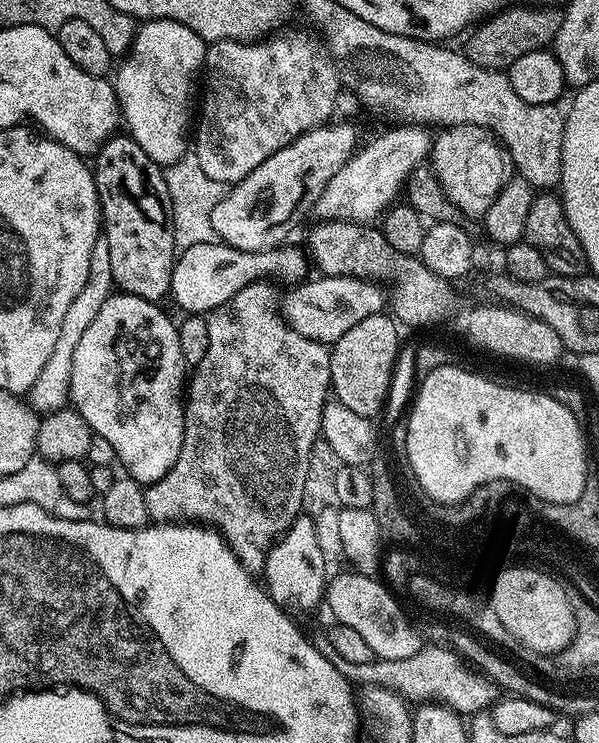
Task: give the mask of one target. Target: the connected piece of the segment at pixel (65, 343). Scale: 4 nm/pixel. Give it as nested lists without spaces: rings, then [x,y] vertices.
[[[103,238],[97,240],[94,254],[90,254],[90,274],[86,278],[86,286],[82,286],[82,294],[70,302],[70,310],[66,310],[66,318],[62,318],[62,330],[58,330],[58,342],[54,342],[54,354],[50,354],[50,362],[42,366],[42,374],[34,382],[34,386],[26,393],[37,413],[47,414],[65,407],[70,400],[70,374],[74,366],[74,350],[78,350],[78,341],[86,334],[90,322],[102,310],[102,302],[113,295],[112,271],[110,270],[110,250]]]

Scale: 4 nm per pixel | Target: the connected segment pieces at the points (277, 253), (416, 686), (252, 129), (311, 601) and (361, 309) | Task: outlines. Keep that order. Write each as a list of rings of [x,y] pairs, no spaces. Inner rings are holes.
[[[209,238],[177,255],[176,265],[172,267],[170,296],[171,299],[176,299],[181,313],[207,314],[222,306],[222,302],[234,298],[238,290],[242,290],[247,284],[253,284],[255,280],[267,278],[272,282],[300,282],[309,275],[308,268],[310,269],[310,260],[305,249],[295,248],[292,242],[285,242],[277,248],[261,252],[243,252],[231,248],[229,244]]]
[[[325,633],[312,634],[309,637],[309,643],[348,682],[354,686],[368,687],[370,685],[380,685],[383,688],[394,689],[400,696],[406,700],[415,703],[437,702],[447,705],[448,708],[454,709],[462,716],[473,716],[477,712],[485,711],[491,702],[495,699],[493,686],[488,682],[485,675],[477,674],[462,668],[456,664],[458,656],[452,650],[443,648],[437,644],[425,645],[415,652],[410,658],[404,659],[373,659],[370,662],[358,663],[347,662],[338,650],[334,650]]]
[[[291,28],[255,42],[217,40],[207,45],[202,69],[204,105],[201,108],[199,105],[198,123],[194,128],[194,157],[207,177],[218,182],[237,183],[246,178],[250,170],[262,166],[270,154],[282,150],[302,133],[333,119],[336,95],[342,92],[338,69],[319,35],[311,36],[308,32]]]
[[[301,514],[265,555],[263,587],[278,607],[289,614],[297,614],[296,612],[312,612],[319,604],[321,607],[329,579],[322,550],[318,546],[315,519],[311,515]]]
[[[317,275],[317,280],[313,278],[305,279],[303,282],[297,283],[288,293],[283,293],[280,302],[280,312],[284,320],[294,330],[298,330],[298,334],[302,334],[302,338],[310,338],[319,344],[327,344],[329,346],[338,342],[338,338],[342,338],[342,334],[346,334],[346,330],[350,330],[350,326],[354,326],[358,322],[362,322],[362,318],[370,318],[371,316],[381,315],[386,308],[386,292],[384,292],[379,283],[375,280],[360,280],[356,276],[326,276]]]

